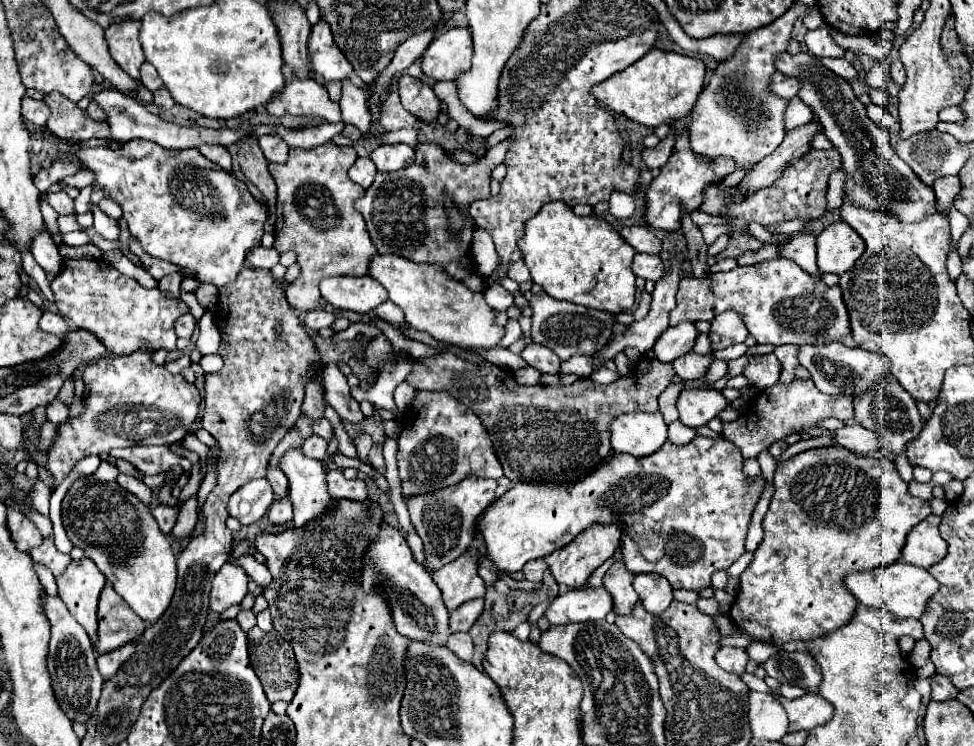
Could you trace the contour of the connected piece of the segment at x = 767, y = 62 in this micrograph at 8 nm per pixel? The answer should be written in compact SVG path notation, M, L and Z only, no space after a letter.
M795 2L783 16L767 24L765 28L759 28L755 32L749 32L741 46L737 48L735 56L729 58L727 62L719 62L719 66L713 72L713 78L709 86L701 92L699 100L695 102L695 108L691 112L691 148L697 154L703 156L731 156L739 168L757 164L763 156L771 154L785 138L785 128L783 128L783 112L787 108L787 100L777 98L775 94L769 92L767 84L771 80L771 74L775 72L773 60L777 54L785 52L787 42L791 38L791 28L799 18L805 18L813 10L811 4L805 2Z

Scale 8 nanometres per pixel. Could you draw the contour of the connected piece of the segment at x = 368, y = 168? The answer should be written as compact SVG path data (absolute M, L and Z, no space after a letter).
M357 158L357 162L349 168L349 178L363 188L369 188L373 184L375 174L377 174L377 170L375 170L375 164L371 158Z

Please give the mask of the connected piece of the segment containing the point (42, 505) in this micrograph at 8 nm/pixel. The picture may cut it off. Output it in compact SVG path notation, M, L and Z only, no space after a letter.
M39 480L29 494L33 507L47 517L50 514L51 493L49 487Z

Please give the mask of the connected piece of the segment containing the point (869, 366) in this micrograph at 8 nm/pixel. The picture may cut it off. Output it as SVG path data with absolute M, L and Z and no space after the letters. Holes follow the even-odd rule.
M827 342L821 346L813 346L813 344L801 346L797 360L801 366L805 366L811 372L813 382L825 394L847 394L847 396L859 394L867 390L875 380L879 380L883 372L889 372L889 360L885 356L861 348L847 348L837 342ZM853 384L857 384L857 392L847 392L847 388Z

